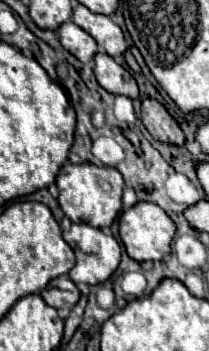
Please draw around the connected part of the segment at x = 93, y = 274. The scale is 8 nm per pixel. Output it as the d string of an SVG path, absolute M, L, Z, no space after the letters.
M73 223L63 239L75 253L75 267L69 271L73 283L99 285L111 277L121 261L121 247L113 235L87 223Z

